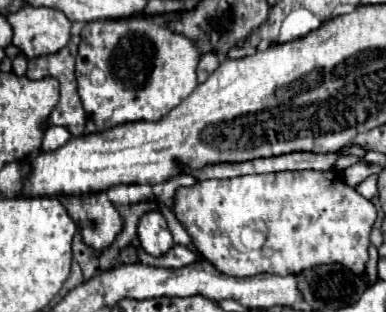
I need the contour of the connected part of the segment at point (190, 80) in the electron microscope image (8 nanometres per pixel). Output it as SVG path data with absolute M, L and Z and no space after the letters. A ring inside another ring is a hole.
M134 16L126 20L96 20L88 22L80 32L80 46L76 58L76 82L78 82L78 96L86 114L96 124L98 132L114 128L124 122L138 122L148 120L156 122L166 116L172 108L176 108L186 96L194 92L198 86L196 68L200 62L200 52L190 38L172 32L162 16ZM92 70L104 70L104 82L92 82Z

